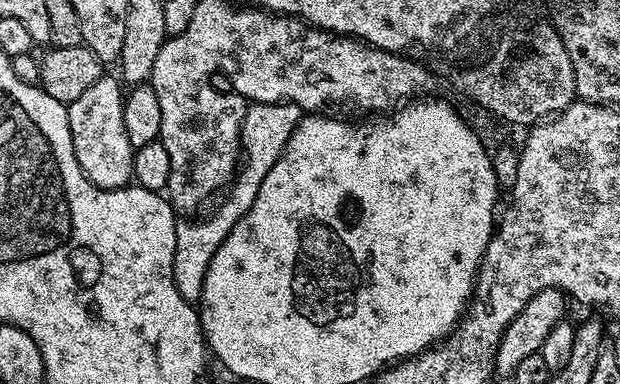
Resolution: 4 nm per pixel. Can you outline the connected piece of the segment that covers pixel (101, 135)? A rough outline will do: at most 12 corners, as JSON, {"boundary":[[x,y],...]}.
{"boundary":[[120,78],[68,104],[75,157],[110,191],[133,179]]}

